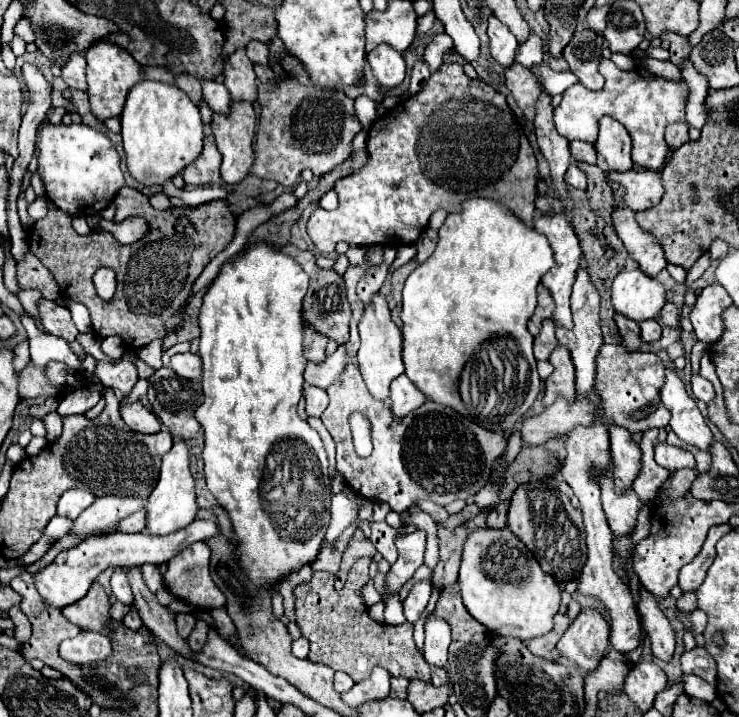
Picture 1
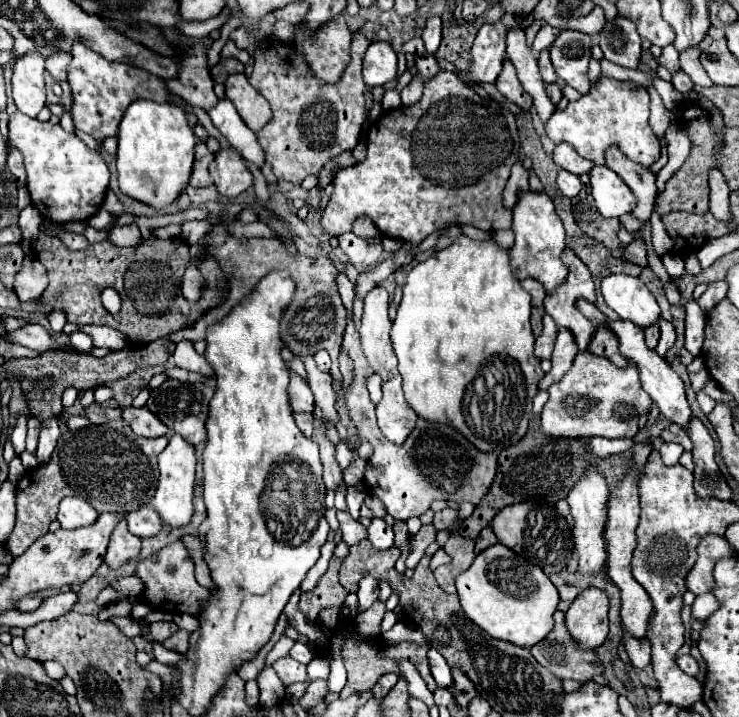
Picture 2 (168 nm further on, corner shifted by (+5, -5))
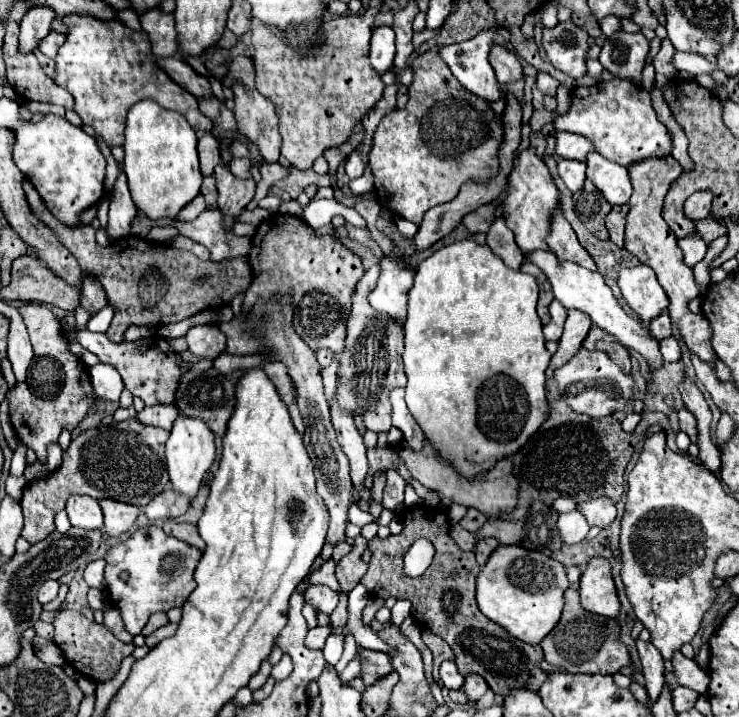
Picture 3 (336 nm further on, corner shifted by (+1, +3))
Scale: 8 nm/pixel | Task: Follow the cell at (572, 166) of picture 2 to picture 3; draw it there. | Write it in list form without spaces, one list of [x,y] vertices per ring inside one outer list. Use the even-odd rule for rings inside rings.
[[[557,133],[557,145],[555,145],[555,155],[561,159],[573,159],[573,161],[585,161],[587,155],[593,151],[593,145],[585,141],[585,137],[575,135],[575,133]]]

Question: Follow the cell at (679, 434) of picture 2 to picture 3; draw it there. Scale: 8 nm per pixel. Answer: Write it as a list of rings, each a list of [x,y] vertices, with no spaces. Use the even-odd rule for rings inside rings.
[[[679,409],[677,411],[679,415],[679,427],[681,431],[685,431],[689,435],[689,439],[695,443],[697,441],[697,429],[695,429],[695,417],[687,411],[687,409]]]

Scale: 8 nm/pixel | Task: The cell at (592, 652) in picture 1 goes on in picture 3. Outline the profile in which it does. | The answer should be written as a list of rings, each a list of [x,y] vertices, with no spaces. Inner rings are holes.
[[[591,559],[585,573],[579,581],[579,595],[581,605],[589,613],[597,613],[603,617],[617,617],[619,615],[619,599],[615,591],[615,583],[611,577],[611,567],[605,559]]]

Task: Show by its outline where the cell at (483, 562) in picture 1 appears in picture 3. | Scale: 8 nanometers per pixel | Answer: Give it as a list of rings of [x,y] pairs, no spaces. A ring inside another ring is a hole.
[[[499,545],[477,575],[477,605],[485,617],[489,617],[491,621],[507,629],[513,637],[537,645],[557,625],[563,609],[563,593],[567,587],[569,583],[567,583],[565,569],[553,557],[541,551],[527,551],[515,545]]]

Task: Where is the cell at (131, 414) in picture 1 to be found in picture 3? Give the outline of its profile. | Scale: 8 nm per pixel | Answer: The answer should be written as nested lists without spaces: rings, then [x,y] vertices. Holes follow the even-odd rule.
[[[151,405],[145,407],[143,411],[137,413],[137,419],[145,425],[155,425],[155,427],[163,427],[163,429],[171,429],[175,419],[177,419],[177,407],[175,405]]]

